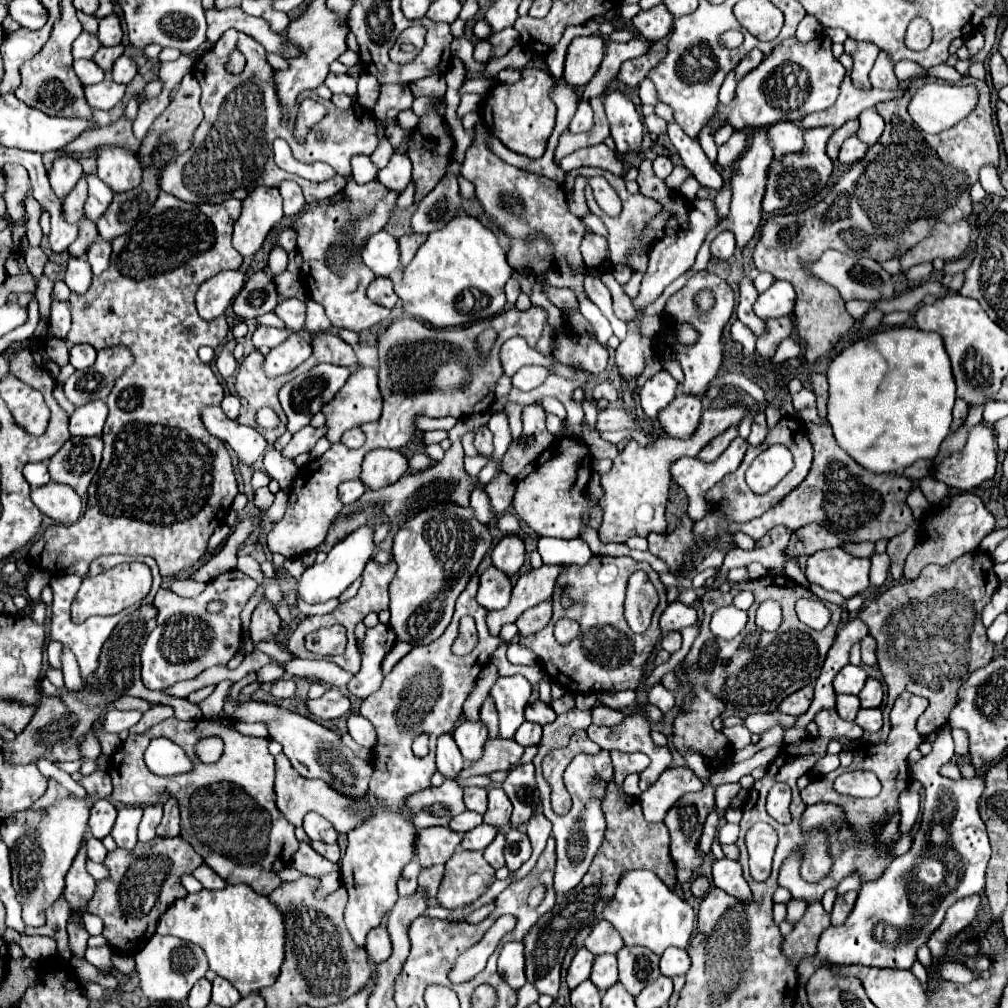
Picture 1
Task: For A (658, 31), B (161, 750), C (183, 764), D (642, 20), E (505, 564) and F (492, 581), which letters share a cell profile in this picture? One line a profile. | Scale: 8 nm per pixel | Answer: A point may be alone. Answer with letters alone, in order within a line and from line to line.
A D
B C
E
F

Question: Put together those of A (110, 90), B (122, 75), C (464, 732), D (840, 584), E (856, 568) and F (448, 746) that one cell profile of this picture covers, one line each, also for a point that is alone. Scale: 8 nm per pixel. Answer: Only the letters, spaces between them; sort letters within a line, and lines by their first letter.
A
B
C
D E
F

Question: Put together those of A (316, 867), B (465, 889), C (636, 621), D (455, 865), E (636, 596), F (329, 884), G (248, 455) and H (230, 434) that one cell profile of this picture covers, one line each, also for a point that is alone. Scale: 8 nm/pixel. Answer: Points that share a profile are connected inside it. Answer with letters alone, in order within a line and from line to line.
A
B D
C E
F
G H

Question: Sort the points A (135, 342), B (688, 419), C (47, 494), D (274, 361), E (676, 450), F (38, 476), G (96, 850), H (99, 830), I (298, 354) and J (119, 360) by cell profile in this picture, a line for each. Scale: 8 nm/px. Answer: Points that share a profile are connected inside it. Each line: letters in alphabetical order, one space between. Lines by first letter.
A
B
C
D I
E
F
G
H
J

